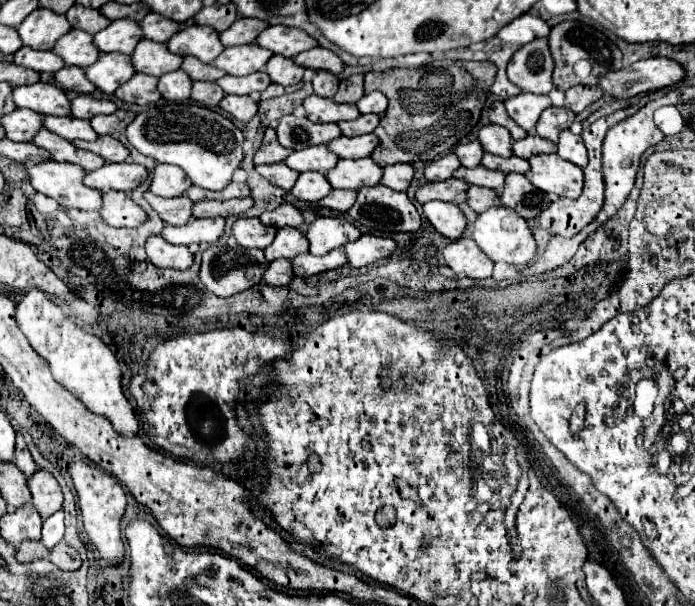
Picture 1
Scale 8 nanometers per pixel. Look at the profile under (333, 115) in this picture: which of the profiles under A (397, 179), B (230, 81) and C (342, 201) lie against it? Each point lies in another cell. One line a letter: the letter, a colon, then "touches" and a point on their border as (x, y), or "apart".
A: apart
B: apart
C: apart

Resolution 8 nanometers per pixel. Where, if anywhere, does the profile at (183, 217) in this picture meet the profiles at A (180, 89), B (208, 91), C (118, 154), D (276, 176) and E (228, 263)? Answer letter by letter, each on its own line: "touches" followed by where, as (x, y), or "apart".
A: apart
B: apart
C: apart
D: apart
E: apart

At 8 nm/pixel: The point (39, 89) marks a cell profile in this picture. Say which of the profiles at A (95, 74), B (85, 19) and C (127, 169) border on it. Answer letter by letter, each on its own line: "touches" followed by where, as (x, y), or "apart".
A: apart
B: apart
C: apart

